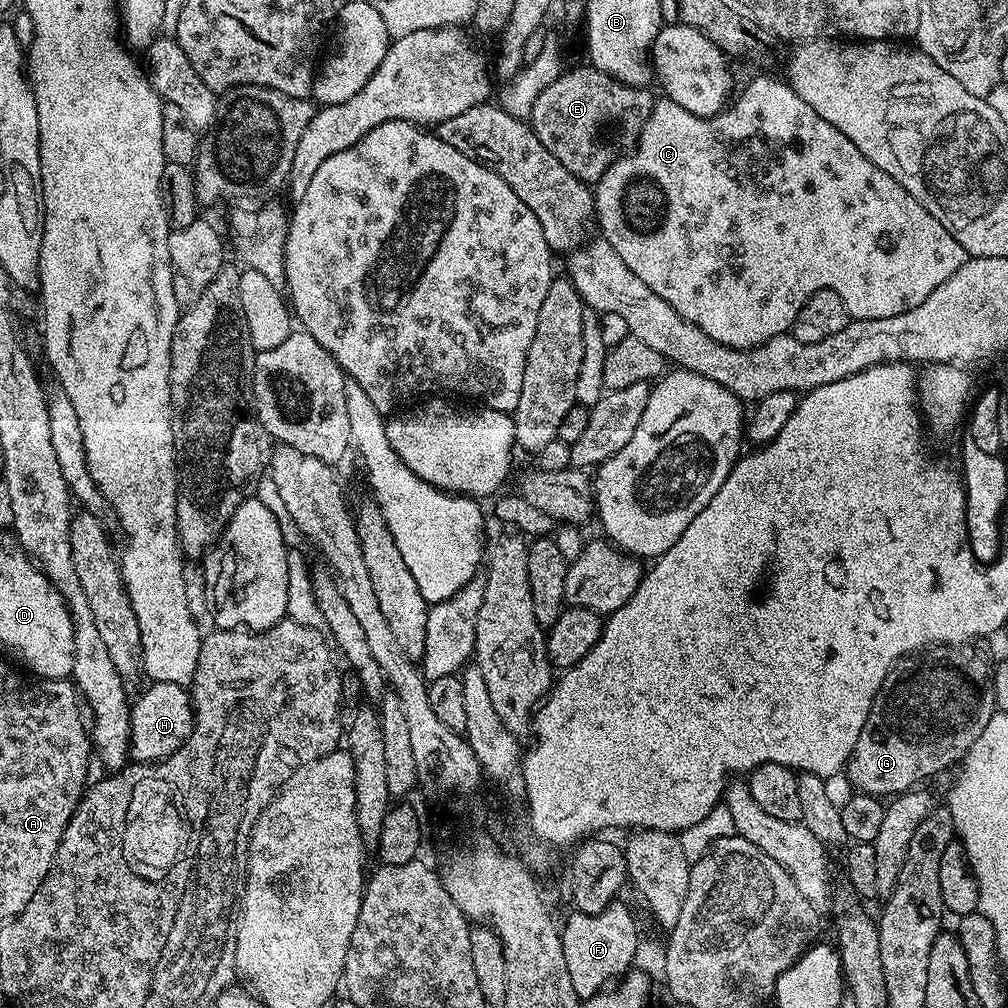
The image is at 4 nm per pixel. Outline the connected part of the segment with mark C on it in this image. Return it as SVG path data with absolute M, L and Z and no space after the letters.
M756 76L734 104L735 100L719 116L705 118L690 114L690 110L682 110L682 106L673 100L657 99L634 147L616 159L594 184L594 218L604 231L601 232L603 239L618 250L618 258L622 258L622 262L626 262L626 266L630 266L630 270L634 270L634 274L638 274L638 278L658 294L658 298L668 302L686 322L698 326L702 334L727 348L756 348L776 336L791 333L798 310L802 310L806 298L819 288L834 290L834 294L842 298L852 320L894 318L894 314L906 314L906 310L914 310L914 306L926 302L930 293L938 290L938 286L942 286L942 282L946 282L946 278L964 264L964 247L949 234L946 226L942 226L942 222L927 212L901 184L894 182L890 174L878 170L878 166L874 166L874 162L870 162L866 154L846 138L846 134L834 130L826 118L814 114L814 110L794 94L790 84L770 76Z

